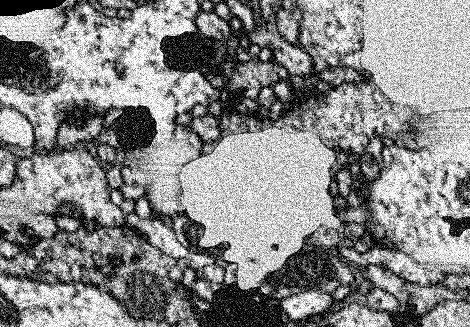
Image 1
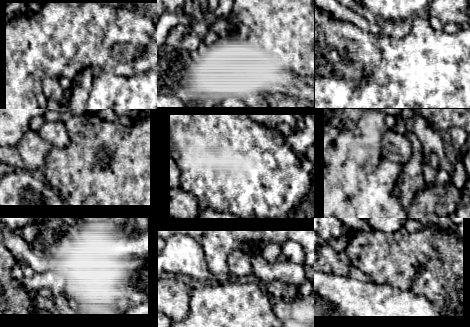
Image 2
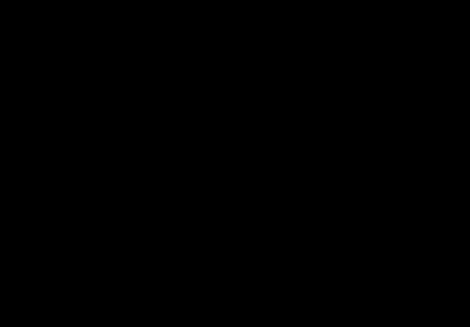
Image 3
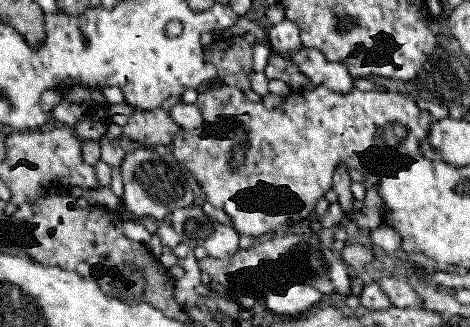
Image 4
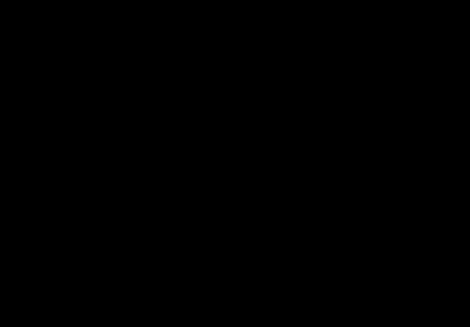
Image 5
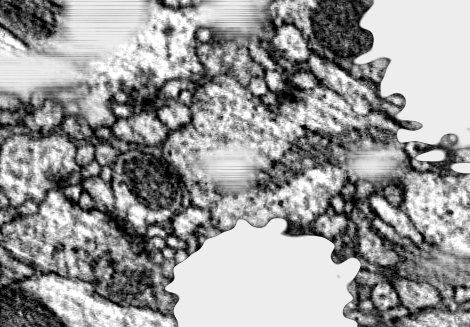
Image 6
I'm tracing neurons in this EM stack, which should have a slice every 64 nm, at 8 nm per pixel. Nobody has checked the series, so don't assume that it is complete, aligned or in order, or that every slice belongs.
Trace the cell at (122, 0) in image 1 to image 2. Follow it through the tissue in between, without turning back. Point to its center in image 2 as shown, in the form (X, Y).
(463, 1)

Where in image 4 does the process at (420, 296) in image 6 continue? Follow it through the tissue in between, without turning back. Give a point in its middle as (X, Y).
(401, 295)

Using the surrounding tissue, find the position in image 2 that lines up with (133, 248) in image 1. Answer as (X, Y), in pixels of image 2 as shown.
(449, 249)

